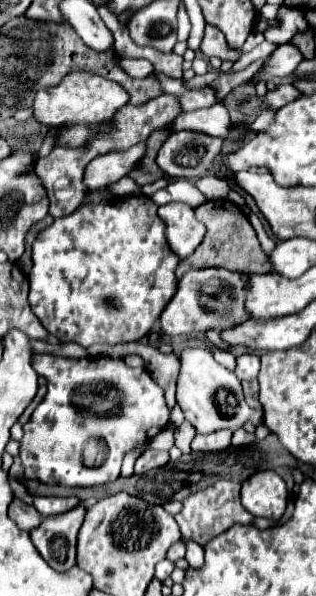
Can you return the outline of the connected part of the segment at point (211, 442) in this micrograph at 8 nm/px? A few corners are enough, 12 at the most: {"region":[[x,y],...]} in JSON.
{"region":[[230,429],[196,435],[192,451],[222,451],[230,445]]}

